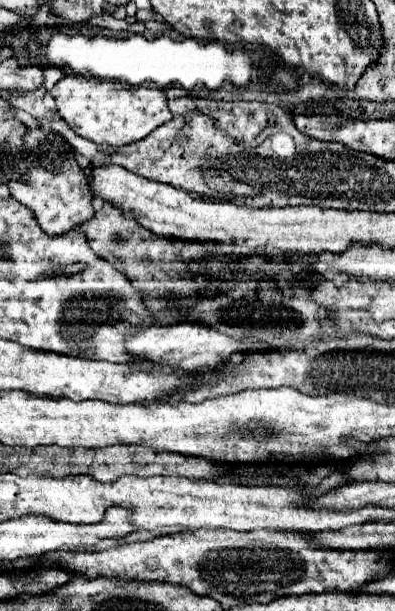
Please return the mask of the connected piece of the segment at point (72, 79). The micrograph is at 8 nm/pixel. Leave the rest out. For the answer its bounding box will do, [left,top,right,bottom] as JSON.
[51,75,171,147]

